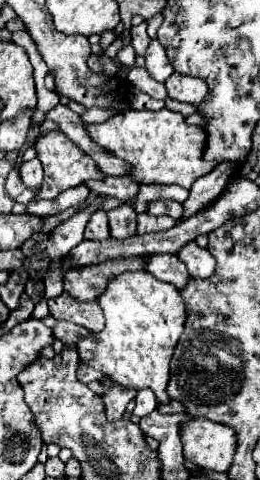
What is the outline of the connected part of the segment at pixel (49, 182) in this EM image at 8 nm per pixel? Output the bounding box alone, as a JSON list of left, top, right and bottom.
[34,132,104,200]

